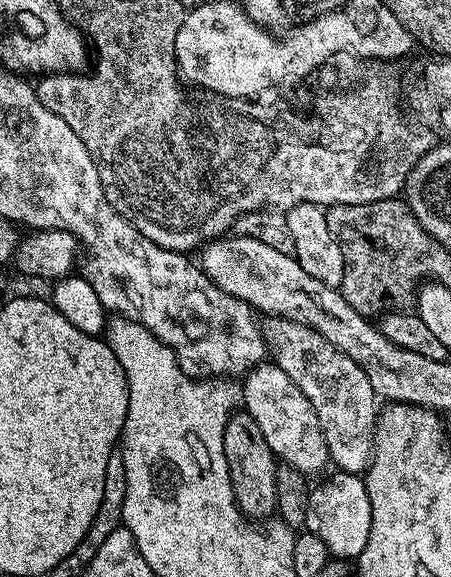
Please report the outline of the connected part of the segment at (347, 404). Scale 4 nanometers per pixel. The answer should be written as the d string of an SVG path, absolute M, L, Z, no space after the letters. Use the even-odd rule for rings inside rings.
M269 315L263 321L262 331L271 359L290 374L290 382L294 382L294 386L306 394L310 406L314 406L326 438L329 461L336 463L335 467L341 472L367 473L372 451L376 449L378 397L374 386L370 386L370 378L366 378L366 370L362 370L354 358L346 358L342 350L326 342L318 330L305 324Z

